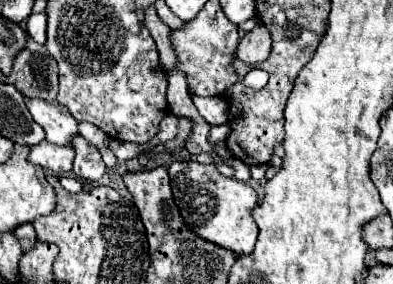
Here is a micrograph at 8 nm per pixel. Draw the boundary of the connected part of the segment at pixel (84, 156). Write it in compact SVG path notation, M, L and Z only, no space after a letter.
M82 136L74 142L76 144L76 158L74 158L74 174L80 180L96 182L104 176L106 164L102 162L102 154L92 148Z

